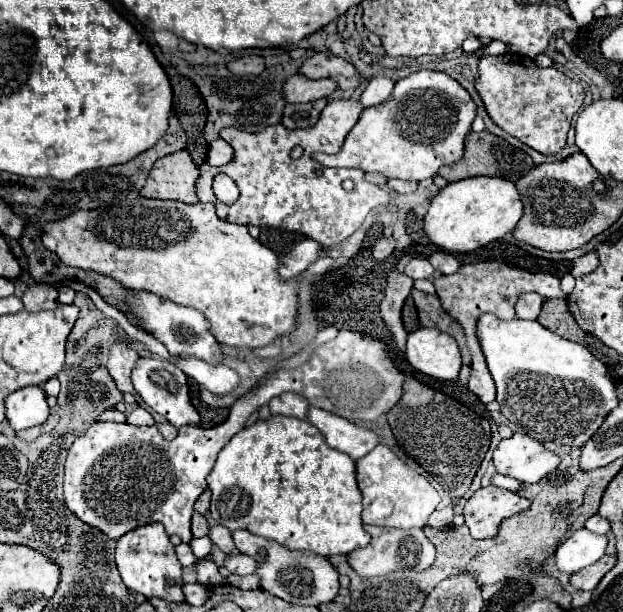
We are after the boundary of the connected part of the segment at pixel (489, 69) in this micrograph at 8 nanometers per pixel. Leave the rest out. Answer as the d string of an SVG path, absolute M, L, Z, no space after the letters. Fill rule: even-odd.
M511 52L501 56L483 56L479 60L475 88L497 126L547 156L565 148L571 118L585 98L581 84L567 78L563 72L555 68L539 68L531 58Z

